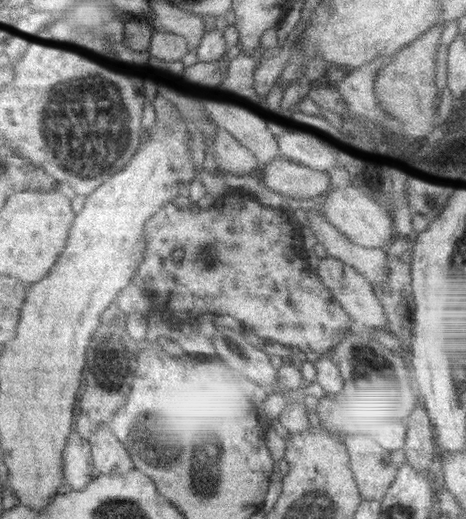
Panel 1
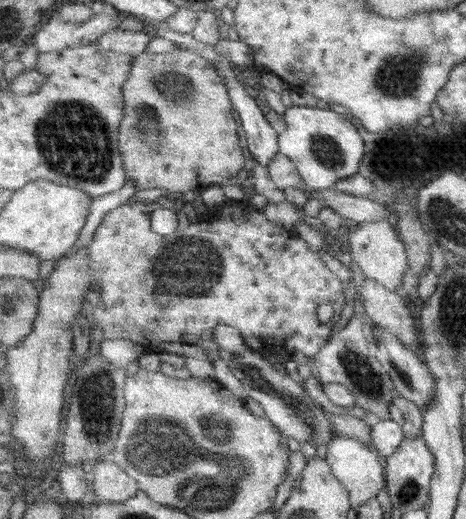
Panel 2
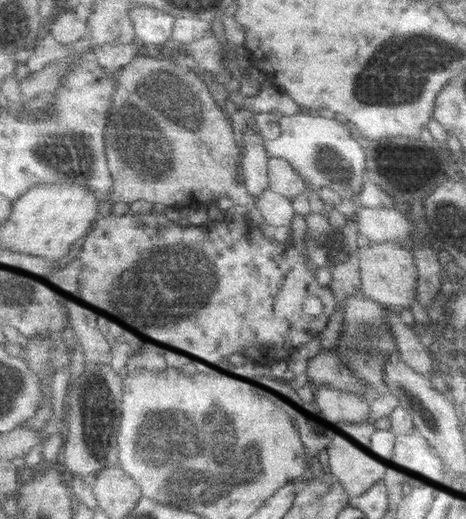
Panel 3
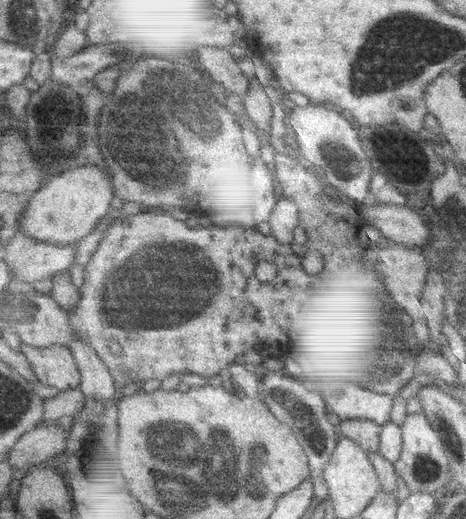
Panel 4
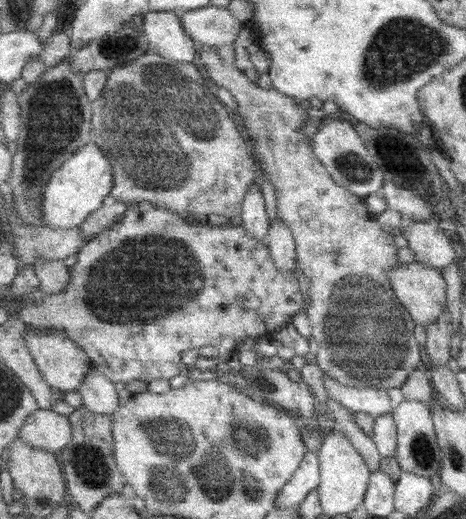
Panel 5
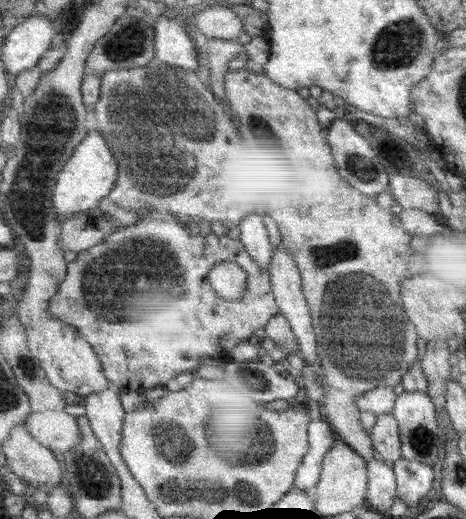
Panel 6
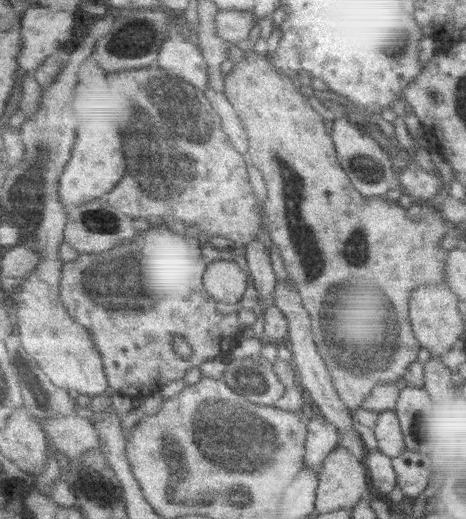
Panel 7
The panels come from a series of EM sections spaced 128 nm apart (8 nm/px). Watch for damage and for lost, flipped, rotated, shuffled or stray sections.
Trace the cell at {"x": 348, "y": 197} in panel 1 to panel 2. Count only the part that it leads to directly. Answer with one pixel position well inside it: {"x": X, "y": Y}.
{"x": 378, "y": 248}

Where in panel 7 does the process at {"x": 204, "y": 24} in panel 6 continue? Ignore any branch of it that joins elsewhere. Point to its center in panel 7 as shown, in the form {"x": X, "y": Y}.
{"x": 234, "y": 26}

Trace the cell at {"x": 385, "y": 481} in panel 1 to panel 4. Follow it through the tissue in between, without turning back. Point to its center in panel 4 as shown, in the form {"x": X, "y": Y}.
{"x": 353, "y": 482}

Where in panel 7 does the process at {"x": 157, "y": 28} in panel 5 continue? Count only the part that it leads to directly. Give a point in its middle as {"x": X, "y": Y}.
{"x": 177, "y": 56}

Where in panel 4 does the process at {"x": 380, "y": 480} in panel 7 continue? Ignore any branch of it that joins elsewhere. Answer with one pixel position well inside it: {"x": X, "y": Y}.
{"x": 382, "y": 515}

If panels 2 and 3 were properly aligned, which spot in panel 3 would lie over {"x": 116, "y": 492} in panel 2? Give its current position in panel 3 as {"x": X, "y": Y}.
{"x": 118, "y": 486}

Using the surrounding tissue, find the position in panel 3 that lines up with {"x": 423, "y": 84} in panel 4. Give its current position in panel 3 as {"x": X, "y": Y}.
{"x": 426, "y": 95}

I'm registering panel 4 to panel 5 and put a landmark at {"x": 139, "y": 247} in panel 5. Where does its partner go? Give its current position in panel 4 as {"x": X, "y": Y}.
{"x": 144, "y": 253}

